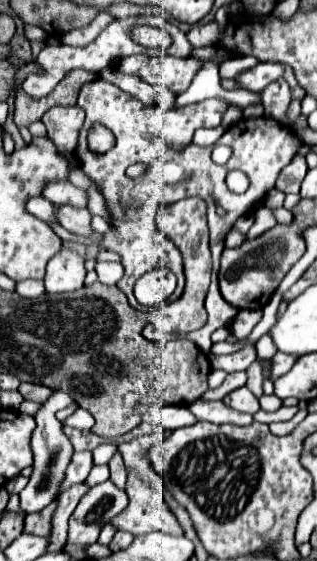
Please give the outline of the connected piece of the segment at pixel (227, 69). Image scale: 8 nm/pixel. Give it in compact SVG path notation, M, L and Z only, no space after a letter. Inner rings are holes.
M235 56L235 58L229 58L229 60L225 60L223 64L221 64L221 68L219 68L219 76L223 78L235 78L235 76L239 76L241 72L245 72L245 70L249 70L249 68L253 68L255 64L259 64L259 60L257 58L253 58L253 56Z

